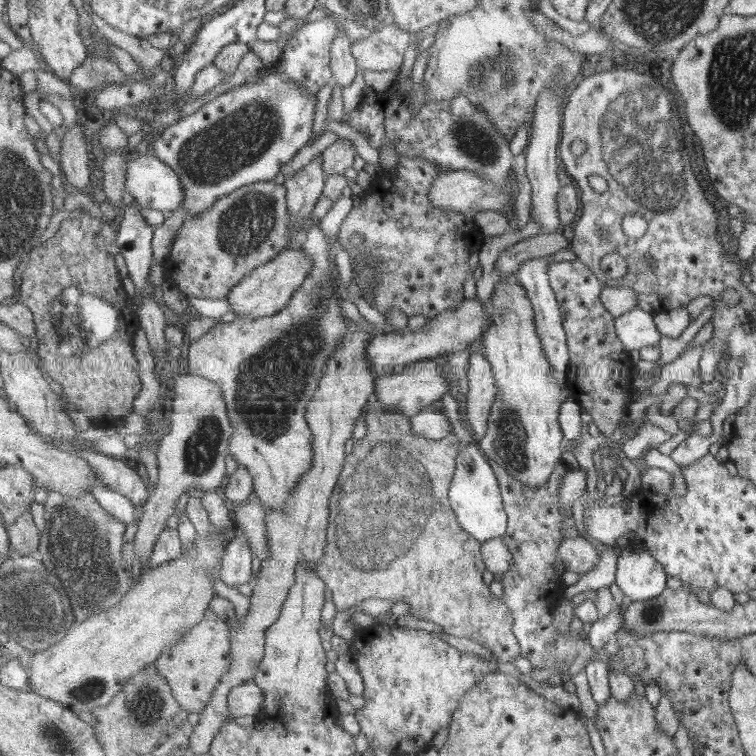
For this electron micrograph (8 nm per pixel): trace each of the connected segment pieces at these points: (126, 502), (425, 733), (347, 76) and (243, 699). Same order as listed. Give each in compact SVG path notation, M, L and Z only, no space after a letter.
M97 481L94 484L91 492L93 492L93 496L97 496L99 506L110 512L113 516L117 516L119 522L131 524L131 522L137 520L137 512L135 512L133 502L123 496L123 494L113 491L101 481Z
M381 620L366 628L359 628L352 640L355 662L364 678L364 707L356 711L362 732L370 747L379 747L390 753L421 752L429 750L435 734L453 725L454 714L464 694L475 688L488 674L499 670L497 661L480 658L471 652L461 652L445 642L438 634L409 627L394 626L389 620Z
M339 32L332 47L333 81L341 88L351 86L359 72L358 63L351 52L351 44L353 42L350 40L349 34Z
M245 682L241 686L233 686L229 690L229 714L225 716L223 723L242 716L260 714L261 707L265 705L264 690L255 683Z

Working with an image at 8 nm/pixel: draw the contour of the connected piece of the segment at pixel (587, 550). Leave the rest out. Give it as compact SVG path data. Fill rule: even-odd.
M586 536L565 539L560 545L559 555L565 570L579 576L593 570L599 563L597 543Z

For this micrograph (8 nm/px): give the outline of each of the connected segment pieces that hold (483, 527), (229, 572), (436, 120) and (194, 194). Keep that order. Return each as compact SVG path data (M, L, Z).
M478 441L462 448L450 488L450 504L460 526L482 544L503 537L508 531L508 510L504 506L502 486L488 460Z
M239 535L226 549L220 578L227 586L253 584L253 556L251 556L253 550L246 543L246 539Z
M397 70L399 75L393 86L389 87L386 91L380 93L372 89L366 89L366 94L361 100L358 107L350 114L349 126L362 133L366 133L370 137L370 144L376 149L383 148L387 144L393 144L393 148L396 147L398 153L398 160L403 156L421 156L425 160L433 160L433 164L437 164L437 168L445 171L455 170L469 170L469 172L477 172L481 178L487 178L489 182L497 182L501 186L509 186L509 176L512 175L513 166L513 152L511 152L511 146L509 146L509 139L506 135L494 124L494 120L490 117L490 114L483 109L483 107L475 106L471 104L471 99L463 94L455 95L448 101L429 101L429 88L425 85L421 85L421 92L423 92L423 105L419 108L419 111L415 113L415 108L412 104L415 104L413 100L417 98L413 92L415 84L413 84L413 76L403 77L403 74Z
M269 73L266 76L253 78L253 83L233 86L223 94L205 103L190 116L184 116L172 126L163 130L160 136L151 140L148 146L153 148L154 155L164 160L179 174L185 187L185 200L181 207L185 209L185 220L201 215L213 207L217 200L237 189L263 181L273 181L281 172L281 166L287 164L314 135L319 97L313 91L305 89L301 83L295 84L285 75Z

